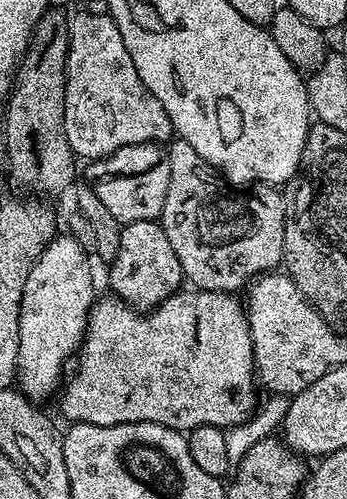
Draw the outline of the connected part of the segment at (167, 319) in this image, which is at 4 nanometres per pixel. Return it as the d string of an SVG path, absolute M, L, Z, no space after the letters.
M208 289L197 291L179 291L170 297L165 297L159 305L155 305L145 315L139 315L129 306L123 305L121 301L113 296L106 295L106 298L95 300L93 309L90 310L90 320L86 322L86 336L82 338L81 346L76 354L78 360L78 373L74 373L65 382L61 390L62 398L58 405L62 413L67 417L67 422L96 423L97 425L123 425L124 423L136 423L147 421L157 425L166 425L169 429L189 431L197 425L211 425L220 427L227 431L233 430L233 425L242 425L254 413L254 404L258 401L258 393L254 390L256 386L254 363L254 339L250 336L250 318L246 316L246 310L241 300L237 301L234 293L211 293Z

